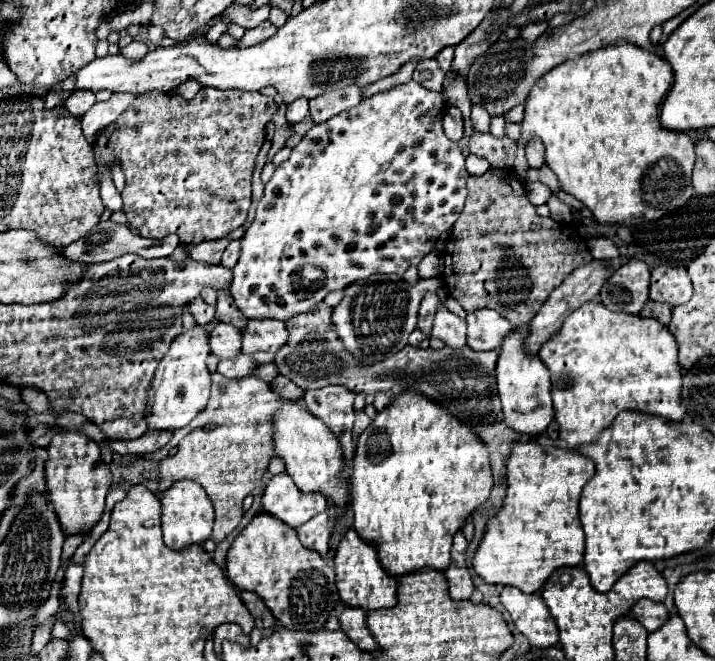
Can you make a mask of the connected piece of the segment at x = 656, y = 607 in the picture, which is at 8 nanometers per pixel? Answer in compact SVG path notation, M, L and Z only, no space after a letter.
M639 600L639 604L633 606L631 616L639 620L649 634L657 632L671 618L669 610L661 602L649 602L649 600Z

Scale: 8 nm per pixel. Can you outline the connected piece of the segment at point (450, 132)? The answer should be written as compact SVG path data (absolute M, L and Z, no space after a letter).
M455 106L447 108L443 116L443 128L445 128L447 138L451 138L453 142L459 142L463 138L463 116Z

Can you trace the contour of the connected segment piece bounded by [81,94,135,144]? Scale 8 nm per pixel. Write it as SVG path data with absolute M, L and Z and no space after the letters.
M111 94L109 100L95 102L95 106L91 106L81 116L81 126L87 142L93 144L95 136L99 136L99 132L105 130L107 124L113 124L115 118L123 114L123 106L129 106L133 100L135 100L133 94Z

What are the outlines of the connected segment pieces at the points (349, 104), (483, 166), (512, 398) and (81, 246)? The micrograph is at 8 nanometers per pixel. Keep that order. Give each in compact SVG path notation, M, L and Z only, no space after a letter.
M343 86L339 90L327 90L327 94L321 94L319 98L313 98L309 102L311 120L315 124L327 122L329 118L341 114L343 110L349 110L361 102L361 90L359 86Z
M467 156L467 172L473 176L483 176L489 170L489 164L477 156Z
M519 326L507 336L507 340L503 340L497 366L497 390L503 404L503 422L519 434L537 436L545 432L549 422L553 420L551 380L549 380L549 370L543 366L539 356L525 354L523 342L525 342L525 326Z
M107 220L107 222L99 222L85 238L79 238L77 242L63 248L63 254L67 254L67 258L75 258L75 260L81 260L87 264L95 264L95 262L109 262L109 260L123 256L123 254L139 254L143 258L167 258L173 254L173 250L177 246L179 246L179 238L175 234L169 234L161 240L143 238L139 234L133 234L129 224L115 224L115 222Z

